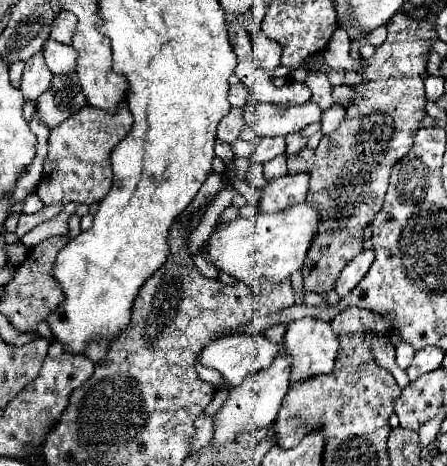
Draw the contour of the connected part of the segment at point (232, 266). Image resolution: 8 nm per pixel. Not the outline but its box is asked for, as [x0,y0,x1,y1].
[203,201,319,285]

